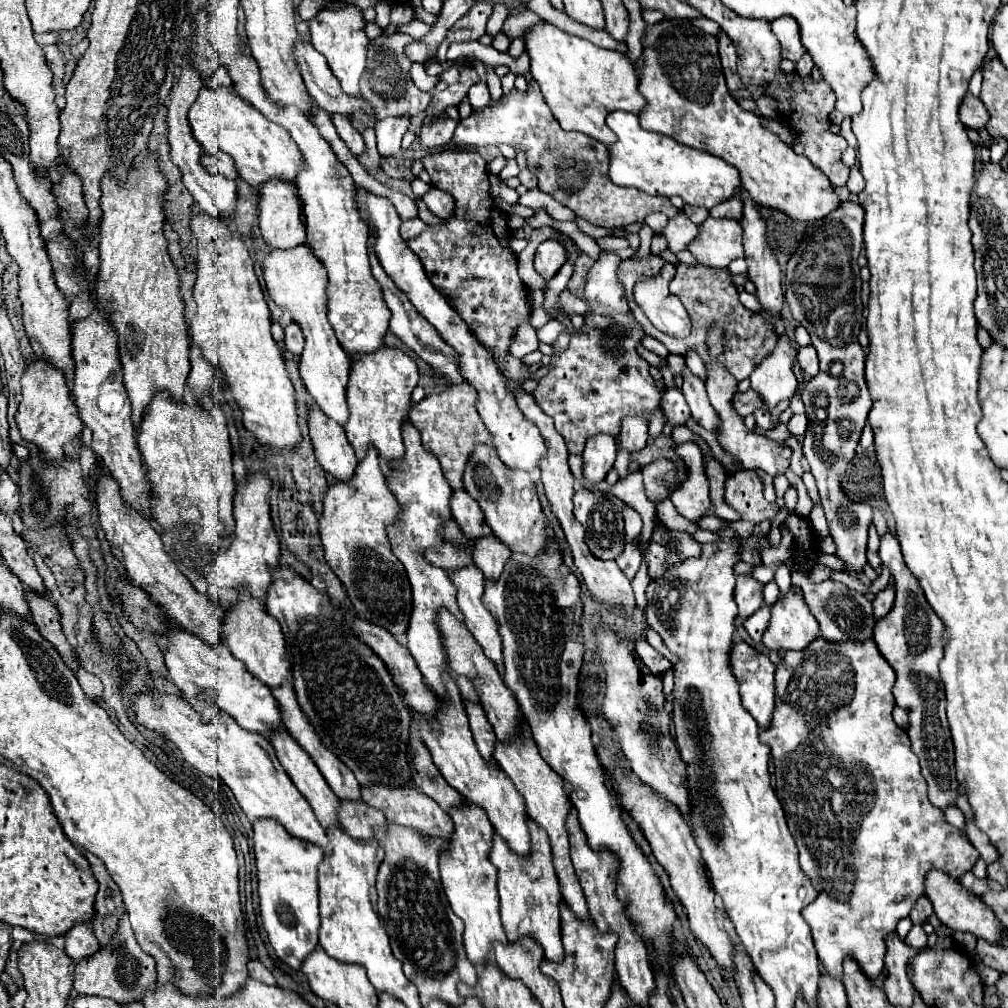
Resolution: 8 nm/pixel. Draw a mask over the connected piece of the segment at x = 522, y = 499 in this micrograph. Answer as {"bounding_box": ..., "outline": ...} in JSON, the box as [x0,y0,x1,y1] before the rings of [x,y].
{"bounding_box":[463,446,549,558],"outline":[[[479,446],[479,450],[471,454],[471,462],[467,464],[463,482],[467,486],[467,492],[479,502],[487,526],[493,530],[493,536],[507,544],[513,554],[527,554],[531,558],[537,558],[545,552],[549,544],[545,514],[539,504],[535,482],[529,474],[523,474],[519,470],[515,472],[503,466],[493,450],[487,450],[487,446]]]}

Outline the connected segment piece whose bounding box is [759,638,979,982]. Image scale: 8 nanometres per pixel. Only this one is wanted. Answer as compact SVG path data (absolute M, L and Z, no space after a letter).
M817 638L815 642L811 642L811 646L807 646L807 650L801 652L785 652L785 656L781 658L781 662L775 668L775 692L779 692L775 696L775 712L773 712L773 720L771 724L759 732L761 742L767 742L773 750L773 760L775 762L775 776L777 776L777 798L785 810L785 818L789 824L791 834L795 836L797 848L799 848L799 862L803 872L811 878L813 886L819 890L819 898L815 902L811 902L807 908L801 910L801 916L805 918L805 922L811 928L813 934L813 942L815 942L815 950L819 954L819 960L825 968L825 972L835 978L835 980L843 980L843 960L845 958L853 958L859 968L863 970L863 974L875 982L883 968L885 968L885 952L887 952L887 936L891 932L895 932L897 922L901 918L907 918L909 912L913 910L915 902L923 896L923 880L927 878L927 874L931 870L943 870L953 878L961 878L967 870L973 868L975 860L979 858L979 852L971 846L971 842L959 834L957 828L949 826L943 820L943 812L933 806L927 798L927 782L921 776L919 770L919 760L915 758L909 738L905 734L905 730L901 730L893 718L891 718L891 710L895 708L895 698L893 698L893 684L895 684L895 672L893 668L887 664L887 660L879 654L875 642L827 642L823 638Z

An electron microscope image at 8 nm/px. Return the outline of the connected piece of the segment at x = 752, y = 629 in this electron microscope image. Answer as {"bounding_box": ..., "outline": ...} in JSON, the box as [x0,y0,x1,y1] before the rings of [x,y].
{"bounding_box":[743,603,770,644],"outline":[[[764,603],[759,610],[751,614],[751,616],[743,622],[743,628],[749,632],[749,636],[751,636],[757,644],[761,644],[762,636],[768,626],[770,616],[770,606]]]}

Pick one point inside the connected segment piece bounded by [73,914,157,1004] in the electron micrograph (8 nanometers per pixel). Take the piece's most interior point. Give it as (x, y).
(121, 970)

